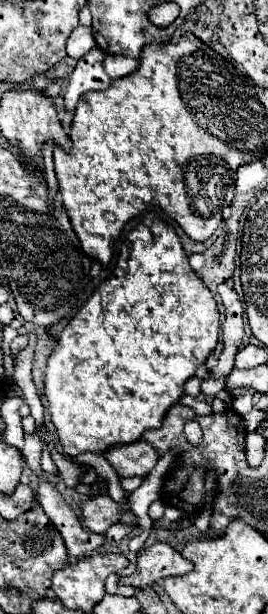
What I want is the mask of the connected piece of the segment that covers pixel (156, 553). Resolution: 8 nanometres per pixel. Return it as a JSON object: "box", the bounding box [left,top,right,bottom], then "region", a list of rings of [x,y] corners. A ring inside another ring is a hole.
{"box":[122,542,192,588],"region":[[[158,542],[138,552],[138,570],[134,576],[122,578],[126,586],[144,588],[166,576],[182,576],[192,570],[192,564],[180,556],[170,544]]]}

